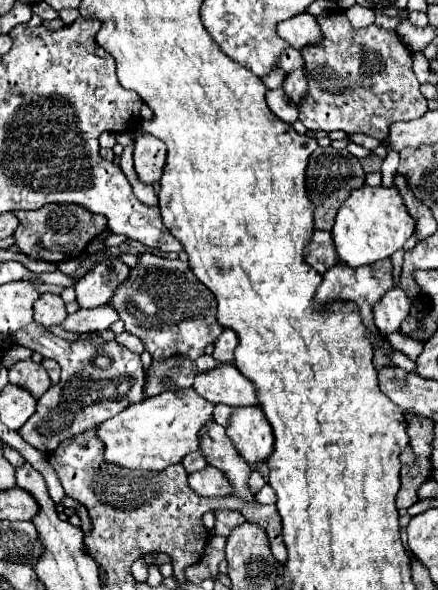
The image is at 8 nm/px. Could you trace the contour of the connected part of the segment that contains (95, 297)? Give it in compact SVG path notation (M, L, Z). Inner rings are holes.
M107 259L97 263L89 273L85 273L75 283L77 303L85 309L109 303L115 289L129 279L129 273L131 269L121 259Z

